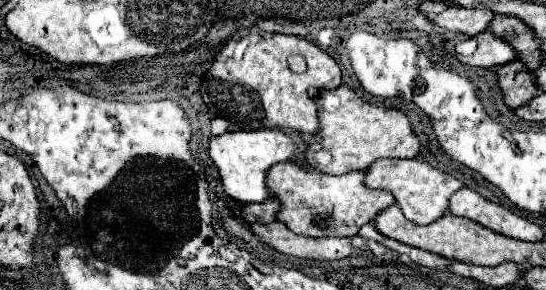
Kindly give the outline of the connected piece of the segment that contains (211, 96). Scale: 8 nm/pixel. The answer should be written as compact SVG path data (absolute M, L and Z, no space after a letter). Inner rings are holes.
M253 26L239 30L233 36L241 38L225 42L199 88L209 110L217 116L231 118L243 130L289 128L311 136L319 132L319 118L315 104L309 98L309 88L339 88L343 80L337 62L315 44L291 34L261 32L257 26ZM291 54L301 54L307 60L307 70L303 74L289 68L287 60ZM261 106L265 112L263 118Z

